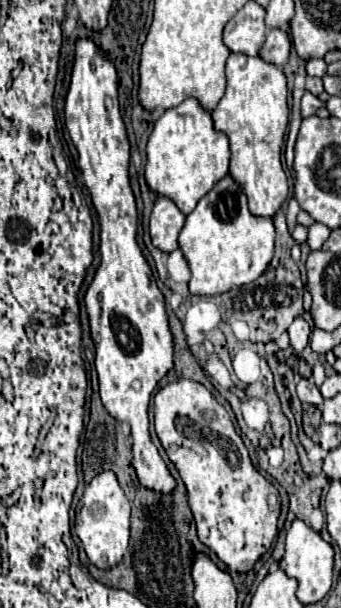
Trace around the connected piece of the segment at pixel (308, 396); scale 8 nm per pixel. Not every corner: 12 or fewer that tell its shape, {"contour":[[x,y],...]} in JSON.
{"contour":[[298,378],[296,392],[302,404],[322,406],[324,398],[312,380]]}

